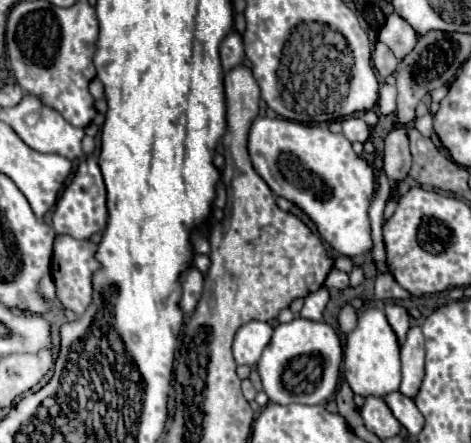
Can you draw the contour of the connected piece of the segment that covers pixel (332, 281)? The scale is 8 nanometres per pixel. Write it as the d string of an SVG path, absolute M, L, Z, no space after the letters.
M336 269L330 271L326 283L324 283L326 289L334 287L334 289L346 289L348 287L348 273L336 273Z

